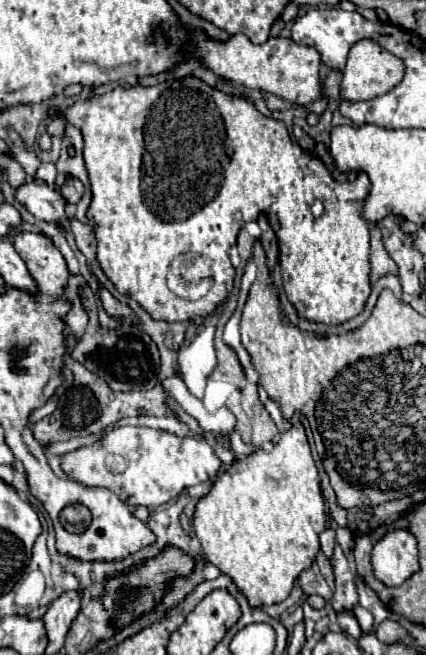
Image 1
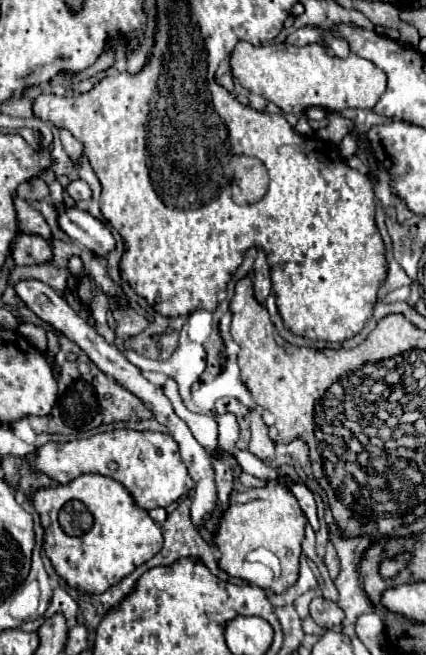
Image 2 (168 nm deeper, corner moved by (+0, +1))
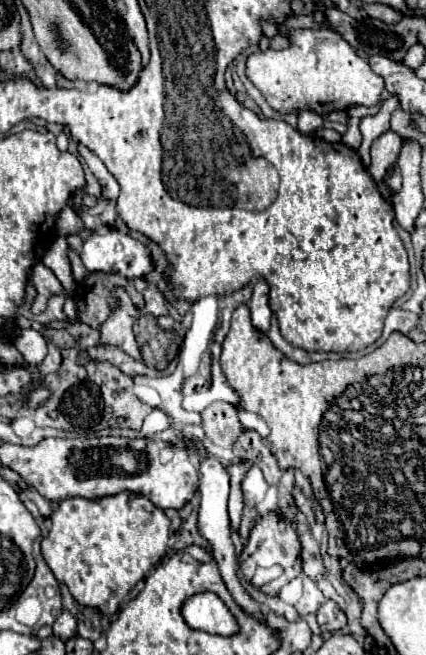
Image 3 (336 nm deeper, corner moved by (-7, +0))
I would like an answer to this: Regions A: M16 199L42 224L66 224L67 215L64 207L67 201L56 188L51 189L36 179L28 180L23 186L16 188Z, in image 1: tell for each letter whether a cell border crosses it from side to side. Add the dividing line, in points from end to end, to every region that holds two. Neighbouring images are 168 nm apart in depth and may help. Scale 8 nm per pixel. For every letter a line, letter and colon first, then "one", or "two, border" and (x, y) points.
A: one

